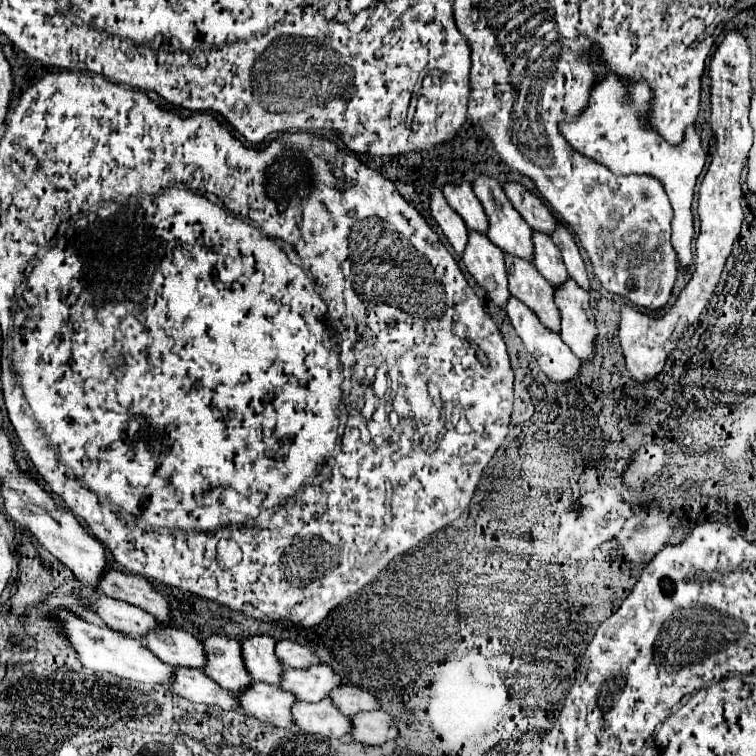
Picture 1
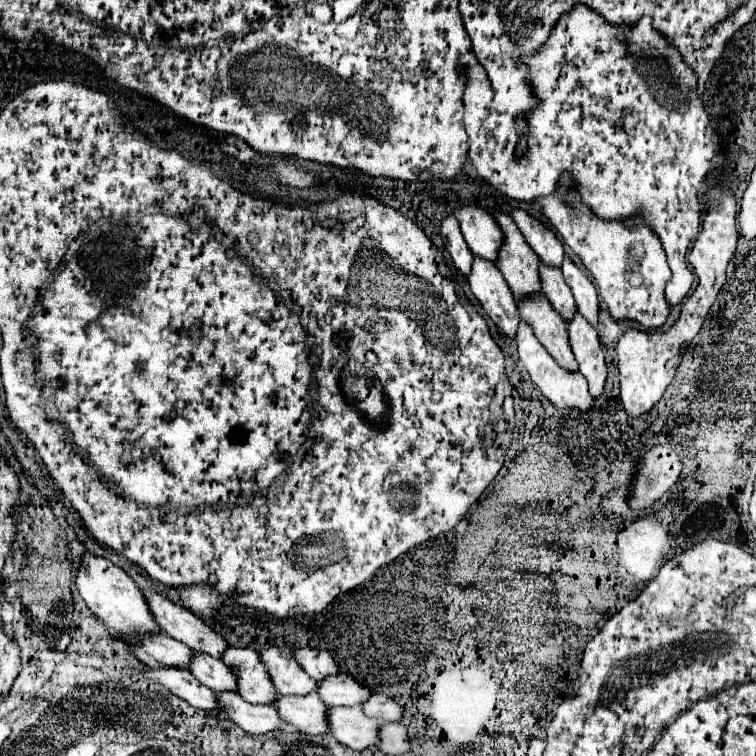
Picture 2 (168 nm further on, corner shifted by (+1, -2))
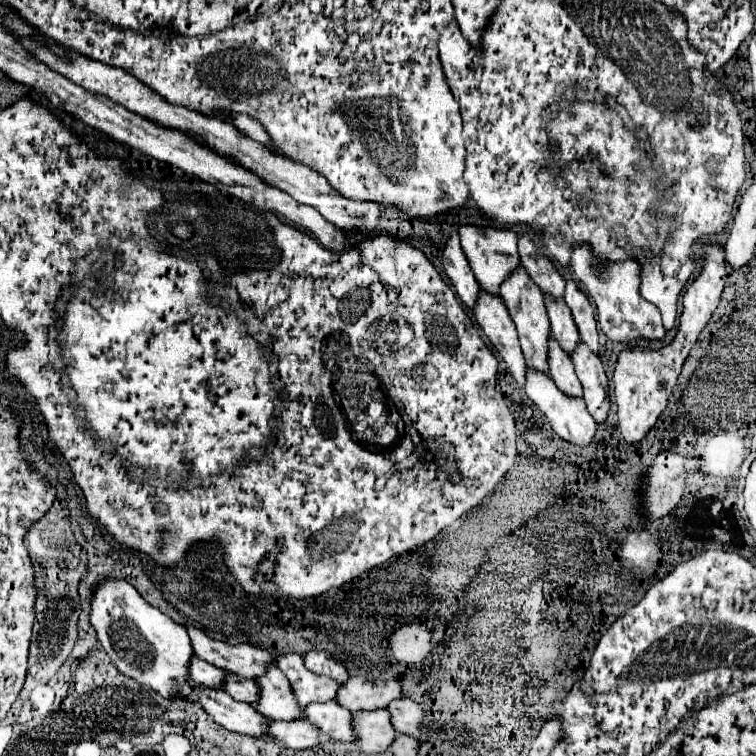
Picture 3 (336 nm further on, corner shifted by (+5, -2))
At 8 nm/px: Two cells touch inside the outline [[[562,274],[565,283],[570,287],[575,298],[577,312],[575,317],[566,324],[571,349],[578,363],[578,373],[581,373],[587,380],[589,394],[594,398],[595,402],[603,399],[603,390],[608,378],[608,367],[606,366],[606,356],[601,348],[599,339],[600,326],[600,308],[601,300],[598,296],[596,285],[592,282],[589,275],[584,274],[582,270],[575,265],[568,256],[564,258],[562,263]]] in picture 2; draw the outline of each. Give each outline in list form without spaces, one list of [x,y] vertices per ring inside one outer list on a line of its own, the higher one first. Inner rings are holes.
[[[568,256],[562,263],[562,274],[565,283],[570,287],[575,298],[577,312],[587,320],[597,332],[600,333],[600,308],[601,300],[598,296],[596,285],[589,275],[575,265]]]
[[[576,312],[566,327],[570,346],[578,363],[578,373],[587,380],[589,394],[597,402],[603,399],[608,378],[606,356],[601,348],[599,332],[579,312]]]

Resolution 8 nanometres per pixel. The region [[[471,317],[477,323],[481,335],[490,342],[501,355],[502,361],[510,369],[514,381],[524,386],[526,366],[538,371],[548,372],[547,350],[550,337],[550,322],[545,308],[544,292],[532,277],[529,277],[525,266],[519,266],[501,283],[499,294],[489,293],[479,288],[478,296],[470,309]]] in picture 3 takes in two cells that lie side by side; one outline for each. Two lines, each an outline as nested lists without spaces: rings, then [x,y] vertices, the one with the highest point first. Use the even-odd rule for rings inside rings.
[[[519,266],[509,274],[509,278],[501,283],[500,296],[505,302],[509,316],[517,329],[518,338],[523,355],[526,359],[526,366],[538,371],[548,372],[547,350],[550,337],[550,322],[548,311],[545,308],[544,292],[542,292],[532,277],[529,277],[525,266]]]
[[[479,288],[478,296],[470,309],[471,317],[477,323],[481,335],[490,342],[501,355],[502,361],[510,369],[514,381],[524,386],[526,359],[522,353],[517,329],[509,316],[509,311],[500,294],[489,293]]]

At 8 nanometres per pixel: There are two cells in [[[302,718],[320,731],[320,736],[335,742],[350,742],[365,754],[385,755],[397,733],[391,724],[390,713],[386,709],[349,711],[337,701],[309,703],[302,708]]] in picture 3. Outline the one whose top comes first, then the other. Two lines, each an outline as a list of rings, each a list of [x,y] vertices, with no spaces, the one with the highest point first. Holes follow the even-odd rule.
[[[337,701],[324,703],[309,703],[302,708],[302,718],[320,731],[320,736],[335,742],[353,743],[355,735],[350,727],[352,711],[349,711]]]
[[[386,709],[354,711],[350,727],[355,735],[353,744],[370,755],[385,755],[397,736]]]

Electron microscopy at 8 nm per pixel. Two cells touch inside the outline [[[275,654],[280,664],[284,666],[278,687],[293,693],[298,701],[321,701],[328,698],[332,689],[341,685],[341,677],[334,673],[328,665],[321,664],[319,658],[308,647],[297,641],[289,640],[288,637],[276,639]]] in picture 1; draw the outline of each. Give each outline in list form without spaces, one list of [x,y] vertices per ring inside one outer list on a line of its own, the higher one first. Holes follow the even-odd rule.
[[[288,637],[276,639],[275,654],[284,668],[309,668],[310,665],[320,663],[319,658],[308,647],[289,640]]]
[[[319,663],[309,668],[284,668],[278,687],[293,693],[298,701],[317,702],[328,698],[332,689],[340,685],[341,677]]]

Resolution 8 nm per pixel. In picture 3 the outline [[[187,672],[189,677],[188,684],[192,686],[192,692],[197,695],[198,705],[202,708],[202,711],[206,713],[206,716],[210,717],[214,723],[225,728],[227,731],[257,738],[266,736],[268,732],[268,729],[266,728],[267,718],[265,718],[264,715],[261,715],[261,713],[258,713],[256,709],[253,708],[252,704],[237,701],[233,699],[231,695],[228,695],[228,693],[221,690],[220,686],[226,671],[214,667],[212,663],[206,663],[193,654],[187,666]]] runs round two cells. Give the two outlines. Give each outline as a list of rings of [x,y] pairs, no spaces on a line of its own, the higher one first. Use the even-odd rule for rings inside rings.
[[[191,656],[187,666],[187,672],[190,686],[205,686],[211,688],[220,688],[222,679],[226,671],[214,667],[212,663],[206,663],[199,657]]]
[[[192,686],[192,692],[197,695],[202,711],[220,727],[257,738],[266,736],[267,718],[258,713],[252,704],[233,699],[221,688]]]

